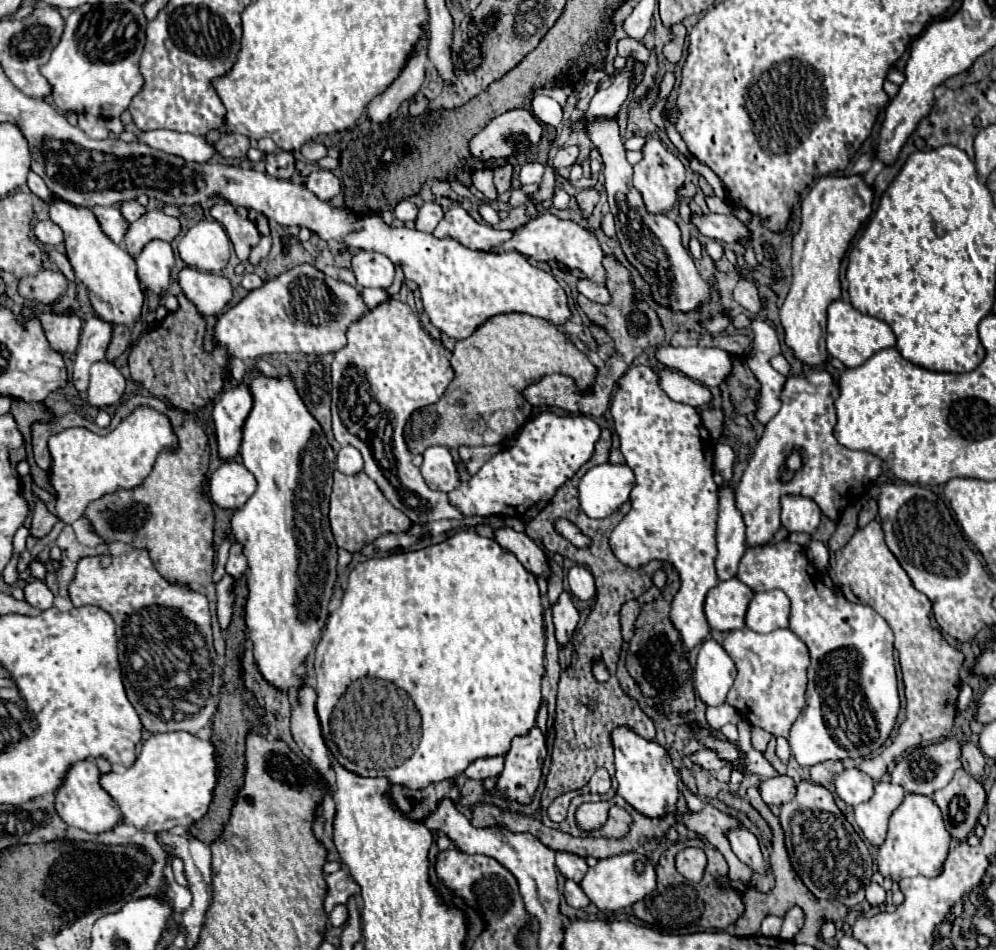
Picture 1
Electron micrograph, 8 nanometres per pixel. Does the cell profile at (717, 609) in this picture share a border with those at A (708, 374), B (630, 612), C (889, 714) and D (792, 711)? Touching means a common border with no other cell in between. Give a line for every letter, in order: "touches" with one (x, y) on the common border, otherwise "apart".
A: apart
B: apart
C: touches (745, 584)
D: touches (735, 629)

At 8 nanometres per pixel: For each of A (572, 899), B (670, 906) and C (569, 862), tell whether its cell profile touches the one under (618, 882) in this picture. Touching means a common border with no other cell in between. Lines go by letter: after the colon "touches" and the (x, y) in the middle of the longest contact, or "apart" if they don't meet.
A: touches (585, 893)
B: touches (653, 889)
C: touches (583, 875)

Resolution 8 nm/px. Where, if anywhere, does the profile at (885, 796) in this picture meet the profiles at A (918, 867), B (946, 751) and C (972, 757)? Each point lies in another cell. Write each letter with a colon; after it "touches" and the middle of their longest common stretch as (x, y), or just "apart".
A: touches (889, 819)
B: touches (900, 785)
C: apart

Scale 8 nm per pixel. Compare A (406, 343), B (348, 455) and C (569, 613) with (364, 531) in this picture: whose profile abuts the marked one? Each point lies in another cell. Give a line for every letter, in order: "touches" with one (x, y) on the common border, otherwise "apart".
A: touches (387, 498)
B: touches (347, 474)
C: apart

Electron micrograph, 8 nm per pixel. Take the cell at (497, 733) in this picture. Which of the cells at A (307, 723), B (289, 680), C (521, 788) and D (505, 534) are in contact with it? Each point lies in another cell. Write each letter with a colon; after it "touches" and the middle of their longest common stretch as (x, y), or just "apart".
A: touches (316, 698)
B: touches (311, 656)
C: touches (516, 736)
D: touches (515, 556)

